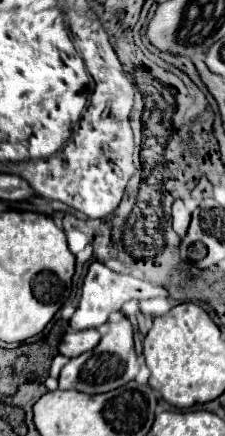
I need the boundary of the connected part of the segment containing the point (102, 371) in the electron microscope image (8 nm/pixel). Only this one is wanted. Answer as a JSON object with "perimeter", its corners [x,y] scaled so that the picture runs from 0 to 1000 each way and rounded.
{"perimeter":[[[498,722],[480,741],[489,741],[489,759],[444,778],[444,787],[409,805],[382,805],[373,814],[311,823],[276,842],[258,869],[267,892],[338,892],[364,901],[471,901],[542,888],[551,878],[604,865],[613,828],[596,810],[596,759],[578,736],[542,722]]]}

